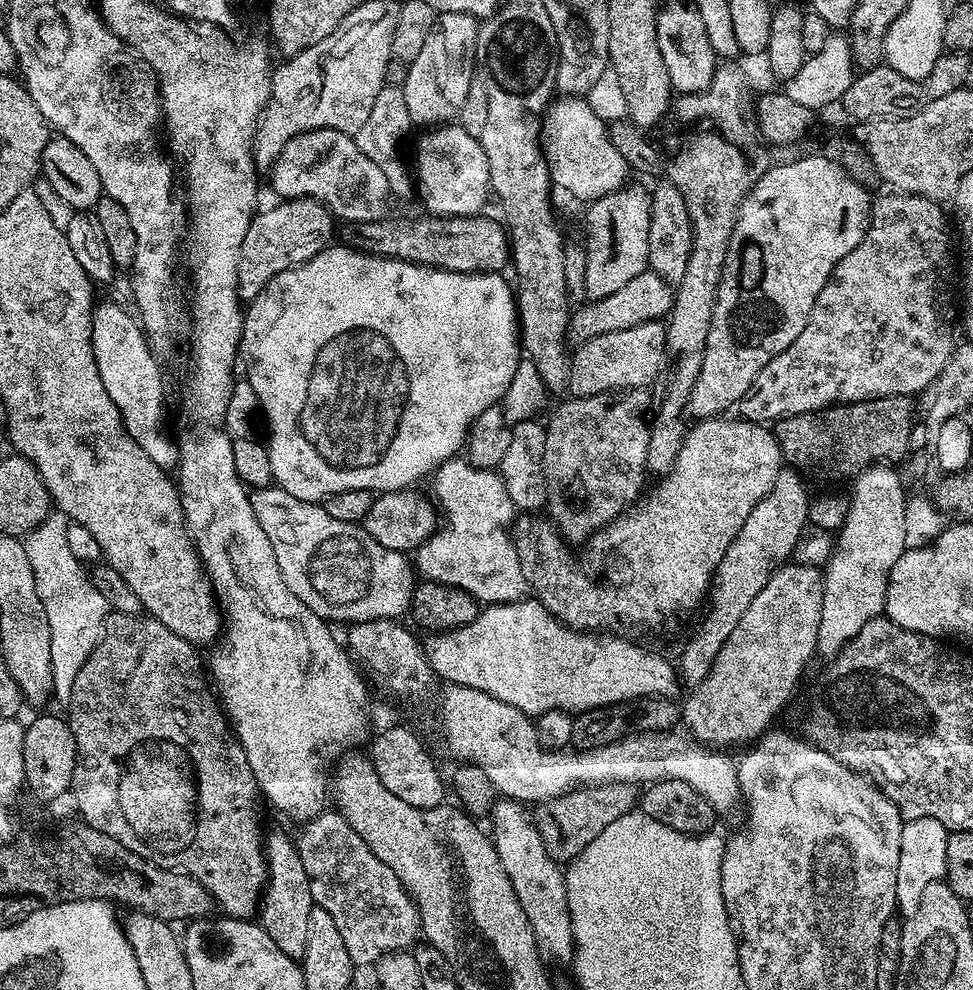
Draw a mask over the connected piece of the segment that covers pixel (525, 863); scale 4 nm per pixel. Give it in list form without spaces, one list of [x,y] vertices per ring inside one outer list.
[[[500,798],[492,806],[491,820],[490,839],[496,846],[502,870],[506,870],[506,878],[510,878],[510,886],[514,886],[518,902],[522,902],[522,910],[526,910],[526,918],[530,922],[530,930],[541,957],[548,962],[557,960],[564,964],[568,960],[569,963],[574,956],[574,945],[564,872],[561,865],[550,858],[540,832],[536,829],[533,813],[521,801]]]

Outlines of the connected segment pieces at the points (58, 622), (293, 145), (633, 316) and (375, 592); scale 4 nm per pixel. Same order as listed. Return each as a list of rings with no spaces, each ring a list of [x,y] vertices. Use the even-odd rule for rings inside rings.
[[[53,510],[38,527],[23,537],[26,558],[30,558],[30,570],[34,570],[34,582],[38,598],[46,610],[46,622],[50,622],[50,662],[53,681],[70,682],[94,650],[104,628],[104,619],[110,611],[106,600],[96,589],[89,573],[84,573],[72,544],[68,541],[70,521],[65,512]]]
[[[323,128],[310,130],[294,137],[278,154],[270,169],[272,188],[280,198],[297,200],[306,196],[319,200],[337,221],[348,220],[349,225],[374,222],[389,215],[390,189],[386,174],[366,158],[349,133]]]
[[[645,270],[638,278],[626,282],[615,294],[605,300],[584,302],[580,309],[573,311],[570,316],[570,340],[579,346],[584,341],[598,334],[610,334],[614,330],[626,330],[630,326],[645,324],[651,320],[663,321],[671,313],[674,288],[659,272]]]
[[[275,486],[255,489],[251,493],[252,509],[258,518],[258,526],[270,538],[270,546],[274,546],[274,558],[278,558],[278,570],[282,570],[282,578],[286,586],[314,614],[323,620],[335,622],[345,620],[345,625],[360,624],[363,620],[391,620],[400,618],[412,607],[412,589],[414,587],[414,568],[409,557],[402,552],[395,552],[370,538],[370,534],[360,524],[338,522],[338,518],[330,518],[326,510],[311,500],[299,500],[286,490]]]

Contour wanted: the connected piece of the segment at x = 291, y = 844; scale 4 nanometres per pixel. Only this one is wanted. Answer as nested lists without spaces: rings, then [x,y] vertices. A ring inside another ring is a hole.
[[[284,832],[267,833],[264,854],[267,857],[268,876],[259,903],[258,923],[266,930],[266,934],[270,934],[270,938],[274,938],[282,954],[286,954],[291,960],[303,961],[306,930],[310,930],[310,910],[314,907],[310,878],[306,878],[306,866],[302,866],[296,840]]]

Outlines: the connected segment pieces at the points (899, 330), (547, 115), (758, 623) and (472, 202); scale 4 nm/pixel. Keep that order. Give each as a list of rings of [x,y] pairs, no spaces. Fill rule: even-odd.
[[[893,191],[891,195],[882,197],[880,201],[877,199],[873,203],[872,215],[868,221],[868,228],[864,231],[862,242],[858,242],[858,246],[854,246],[854,250],[850,250],[850,254],[846,254],[846,258],[842,258],[842,262],[838,262],[838,266],[834,266],[826,286],[822,286],[822,294],[818,294],[818,298],[814,302],[814,310],[810,310],[810,318],[806,322],[802,334],[798,334],[798,338],[794,338],[794,342],[790,342],[790,346],[786,346],[786,350],[782,350],[782,354],[772,356],[770,362],[766,362],[766,366],[762,366],[762,370],[754,378],[754,382],[750,382],[750,390],[746,390],[746,394],[738,405],[739,419],[749,420],[752,424],[767,425],[769,422],[785,420],[788,416],[828,408],[832,404],[873,400],[879,396],[908,395],[916,398],[930,382],[934,382],[942,374],[942,368],[951,358],[954,339],[952,340],[951,326],[944,324],[944,316],[950,315],[952,308],[950,305],[944,304],[944,296],[940,293],[940,280],[936,276],[944,276],[952,268],[952,232],[948,229],[948,220],[944,217],[943,210],[940,209],[943,207],[937,201],[906,192]]]
[[[564,96],[555,102],[549,103],[542,117],[542,147],[544,161],[548,164],[548,173],[552,176],[555,187],[564,192],[569,192],[576,200],[591,202],[610,194],[614,190],[625,187],[624,180],[630,173],[628,161],[618,154],[610,135],[610,128],[603,120],[599,120],[594,110],[588,105],[587,99],[575,96]]]
[[[788,562],[783,566],[777,567],[773,571],[772,576],[766,582],[762,590],[758,591],[757,597],[750,602],[742,620],[735,626],[734,632],[726,639],[725,645],[718,652],[718,656],[714,658],[713,665],[710,666],[709,673],[706,678],[696,687],[693,687],[688,693],[688,701],[682,704],[682,724],[688,727],[687,731],[699,743],[705,746],[724,746],[720,744],[744,744],[758,740],[765,732],[769,731],[772,719],[779,714],[784,708],[784,703],[792,696],[792,691],[796,688],[796,683],[800,680],[800,675],[804,672],[804,667],[811,662],[812,656],[817,655],[816,643],[818,642],[818,622],[822,622],[822,594],[824,593],[824,574],[819,567],[803,562]]]
[[[449,122],[443,126],[433,127],[416,144],[416,153],[410,160],[410,172],[414,177],[414,192],[420,195],[424,203],[423,211],[433,216],[447,218],[450,216],[479,216],[485,211],[484,203],[490,200],[490,162],[486,162],[486,150],[482,150],[477,137],[466,134],[459,123]]]

